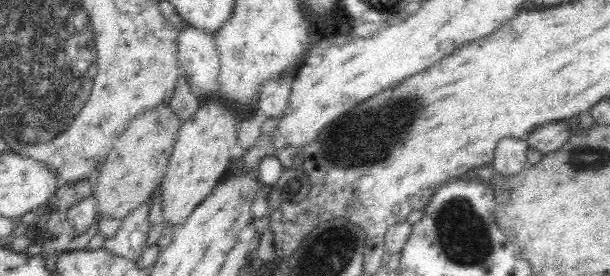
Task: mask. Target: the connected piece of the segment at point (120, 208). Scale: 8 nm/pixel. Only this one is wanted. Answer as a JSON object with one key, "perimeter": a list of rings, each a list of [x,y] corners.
{"perimeter":[[[156,106],[130,121],[124,129],[124,134],[118,135],[113,150],[103,160],[98,174],[93,179],[92,195],[98,206],[97,220],[102,217],[123,220],[149,200],[165,175],[178,130],[180,120],[168,106]]]}

